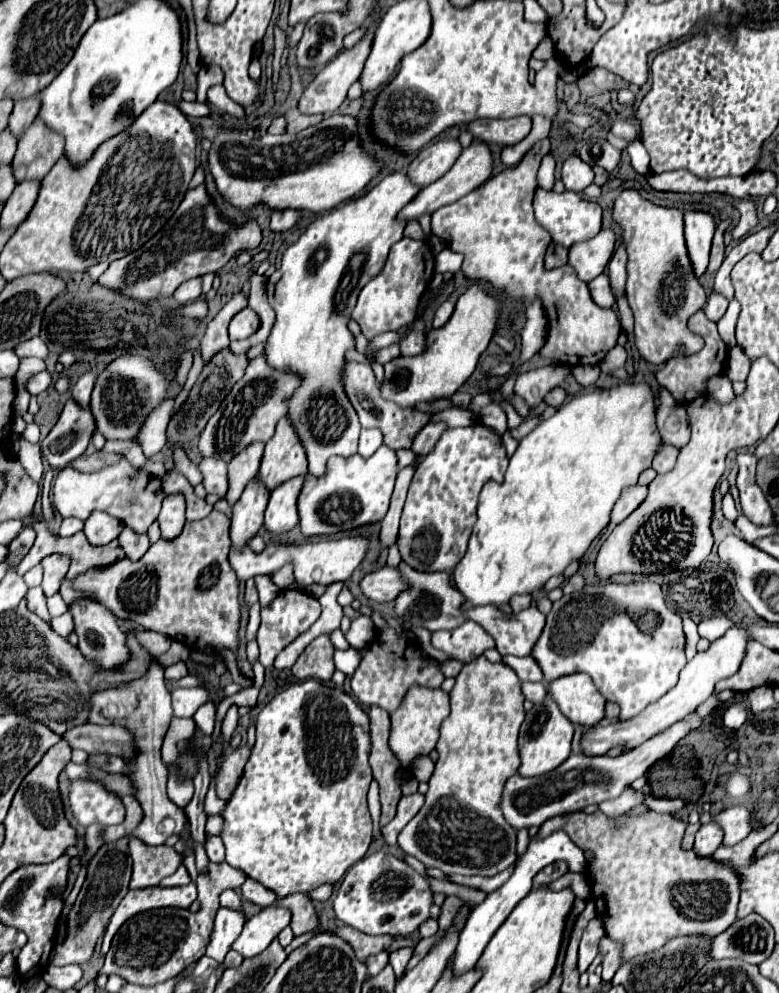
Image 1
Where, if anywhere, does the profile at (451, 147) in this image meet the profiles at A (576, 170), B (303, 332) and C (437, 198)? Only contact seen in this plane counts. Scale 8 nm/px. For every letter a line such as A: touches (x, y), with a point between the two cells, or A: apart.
A: apart
B: touches (412, 181)
C: touches (445, 172)

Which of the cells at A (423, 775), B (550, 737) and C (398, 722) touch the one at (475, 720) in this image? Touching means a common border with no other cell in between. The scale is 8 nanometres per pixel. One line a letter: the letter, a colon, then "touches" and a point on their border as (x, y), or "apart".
A: touches (430, 778)
B: touches (517, 743)
C: touches (443, 720)

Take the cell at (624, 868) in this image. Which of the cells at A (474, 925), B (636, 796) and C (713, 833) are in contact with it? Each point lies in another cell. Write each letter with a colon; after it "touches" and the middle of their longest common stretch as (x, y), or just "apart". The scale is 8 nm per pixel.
A: touches (564, 832)
B: touches (608, 814)
C: touches (698, 854)

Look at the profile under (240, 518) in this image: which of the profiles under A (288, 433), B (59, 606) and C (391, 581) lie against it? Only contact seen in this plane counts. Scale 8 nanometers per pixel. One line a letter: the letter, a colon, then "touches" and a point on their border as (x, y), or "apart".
A: touches (263, 483)
B: apart
C: apart

